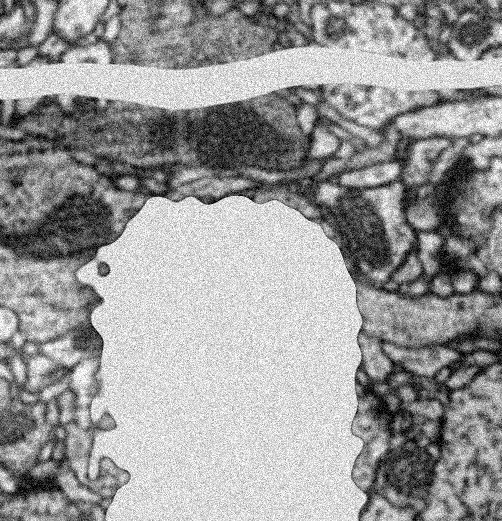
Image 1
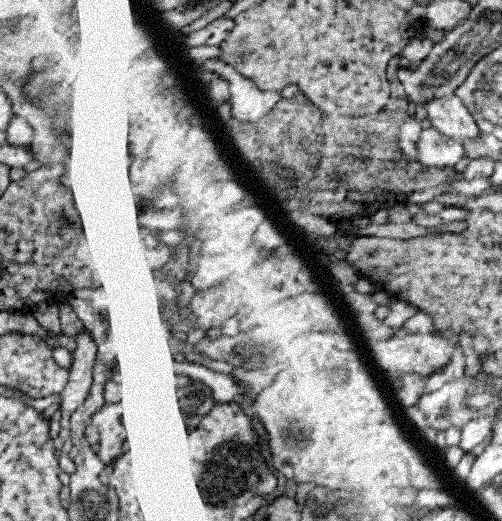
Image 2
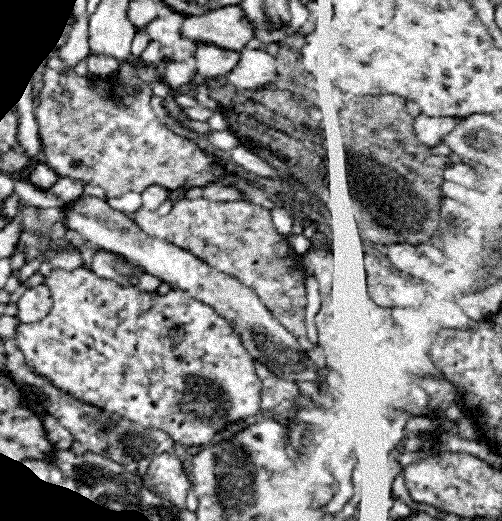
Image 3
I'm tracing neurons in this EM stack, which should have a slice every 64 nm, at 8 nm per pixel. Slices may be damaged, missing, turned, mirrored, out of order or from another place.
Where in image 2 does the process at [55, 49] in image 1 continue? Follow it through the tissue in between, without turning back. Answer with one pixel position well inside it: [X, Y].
[487, 145]

